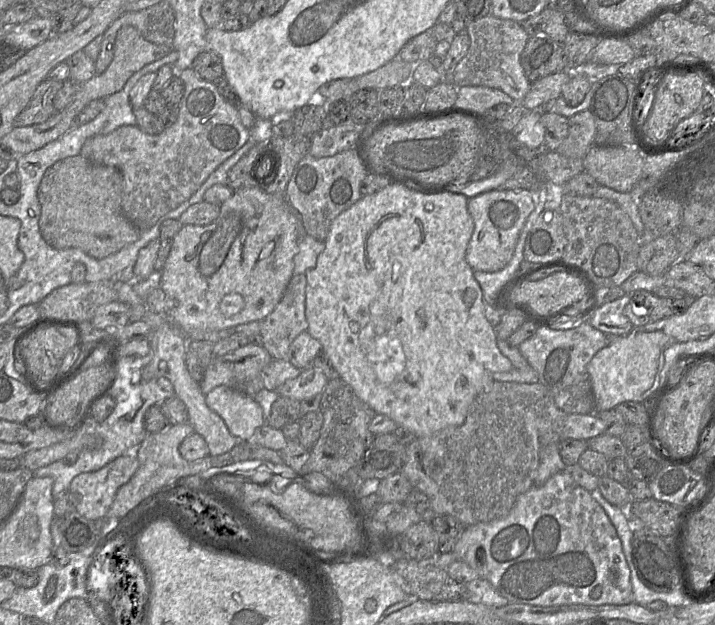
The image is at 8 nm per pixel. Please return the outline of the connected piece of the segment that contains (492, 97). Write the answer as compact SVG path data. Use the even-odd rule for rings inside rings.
M462 86L457 89L457 100L453 106L483 115L489 108L499 103L516 106L521 104L521 101L515 101L499 89L486 86Z

